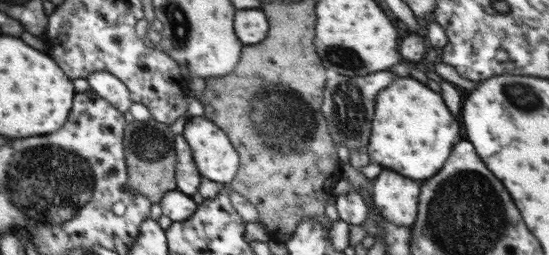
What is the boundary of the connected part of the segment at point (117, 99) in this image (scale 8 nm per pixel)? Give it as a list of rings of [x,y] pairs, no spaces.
[[[98,71],[90,75],[86,80],[91,91],[94,91],[118,111],[128,114],[133,103],[124,82],[108,73],[108,71]]]

